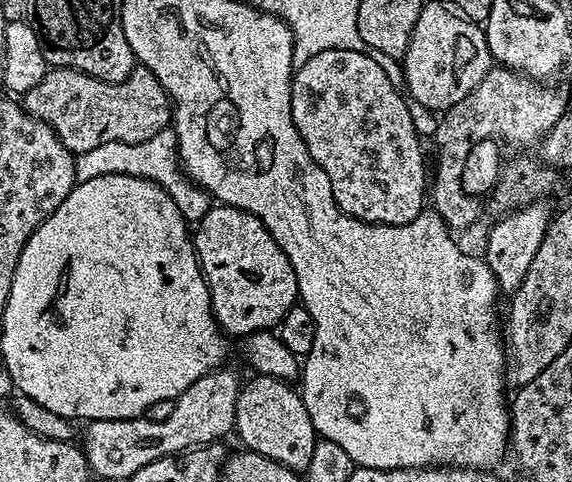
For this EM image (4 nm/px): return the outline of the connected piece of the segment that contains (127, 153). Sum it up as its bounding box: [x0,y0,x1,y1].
[74,127,212,224]

